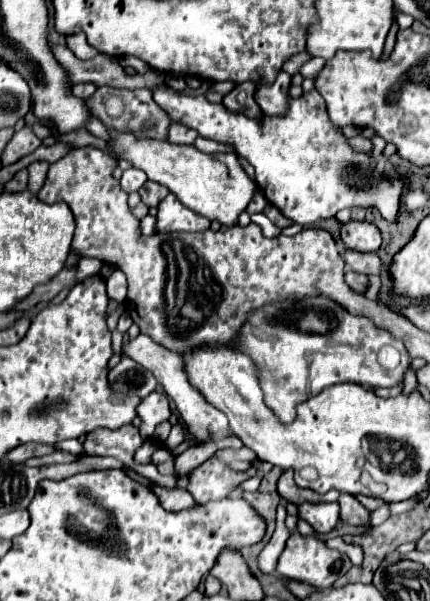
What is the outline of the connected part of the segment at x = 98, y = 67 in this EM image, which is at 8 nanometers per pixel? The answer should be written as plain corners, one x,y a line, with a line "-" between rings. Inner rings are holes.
52,45
52,51
58,63
62,63
62,67
66,67
66,71
70,73
72,83
92,81
98,87
108,85
118,89
154,89
164,83
164,75
154,69
148,69
142,75
128,75
120,61
110,55
96,55
94,59
82,61
66,45

